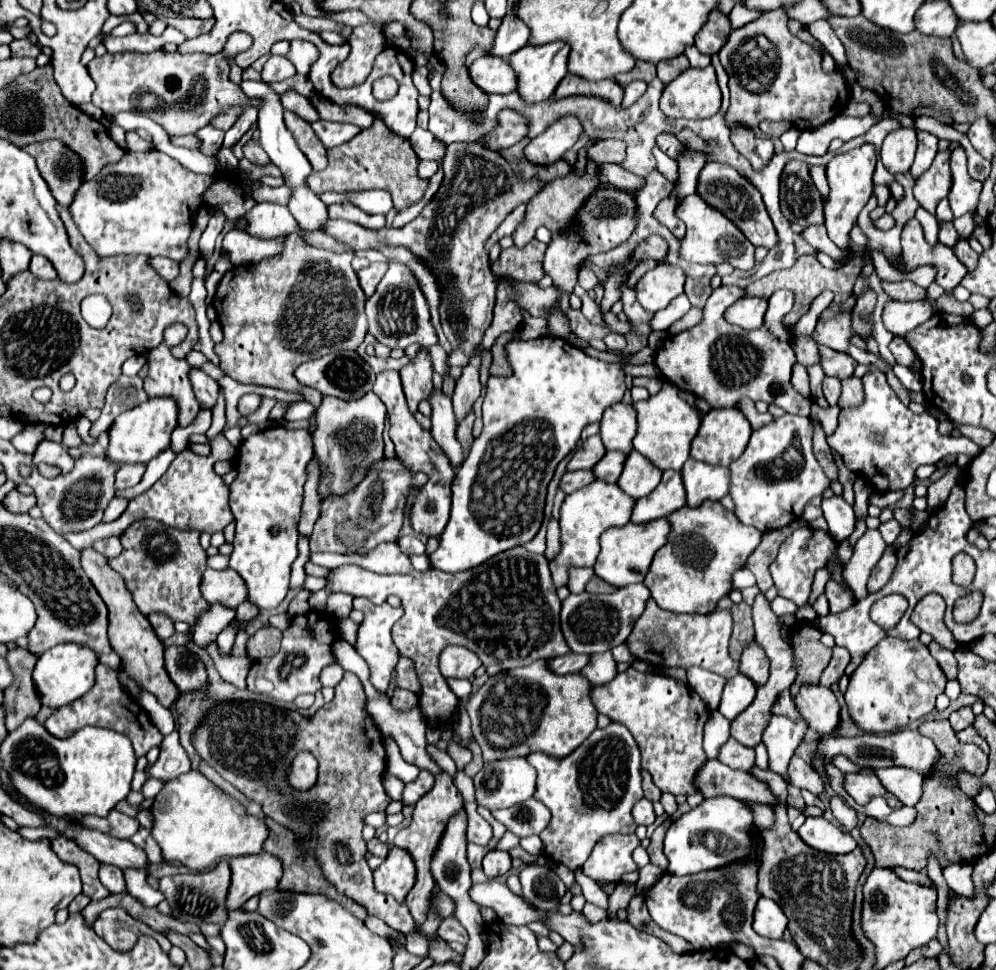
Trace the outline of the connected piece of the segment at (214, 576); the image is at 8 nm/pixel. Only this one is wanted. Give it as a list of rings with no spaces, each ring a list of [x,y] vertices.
[[[206,569],[200,591],[208,603],[220,603],[224,607],[234,607],[234,609],[248,597],[246,583],[234,569],[226,571]]]

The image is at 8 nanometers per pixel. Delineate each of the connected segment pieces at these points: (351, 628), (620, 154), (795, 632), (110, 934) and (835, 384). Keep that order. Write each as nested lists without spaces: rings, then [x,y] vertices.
[[[344,617],[342,619],[342,639],[344,641],[348,641],[352,647],[354,647],[354,643],[356,643],[358,632],[358,624],[354,623],[350,617]]]
[[[598,139],[586,149],[586,159],[596,163],[596,169],[604,163],[620,165],[626,159],[626,143],[620,139]]]
[[[810,623],[792,629],[792,647],[796,653],[796,671],[798,671],[798,677],[790,687],[794,697],[804,683],[818,683],[820,673],[830,661],[832,649],[820,643],[820,631],[814,629]]]
[[[106,909],[106,911],[102,911],[100,917],[94,921],[94,931],[100,937],[104,937],[116,951],[132,949],[140,935],[152,935],[166,953],[172,947],[170,941],[160,931],[152,931],[152,927],[148,927],[140,919],[134,919],[124,909]]]
[[[824,377],[824,395],[826,395],[826,401],[830,403],[830,407],[838,405],[838,397],[840,397],[840,381],[836,377]]]

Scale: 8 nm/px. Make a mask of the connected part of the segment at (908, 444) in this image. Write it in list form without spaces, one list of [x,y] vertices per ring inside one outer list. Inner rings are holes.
[[[870,367],[870,373],[862,377],[864,403],[856,407],[844,407],[840,411],[838,429],[826,439],[828,445],[840,453],[844,465],[852,473],[860,473],[866,467],[876,467],[882,479],[866,479],[878,491],[906,489],[914,481],[914,473],[920,465],[938,463],[942,457],[964,453],[970,459],[980,453],[980,447],[966,437],[942,437],[936,429],[938,421],[926,409],[922,415],[912,413],[890,389],[884,373],[878,367]]]

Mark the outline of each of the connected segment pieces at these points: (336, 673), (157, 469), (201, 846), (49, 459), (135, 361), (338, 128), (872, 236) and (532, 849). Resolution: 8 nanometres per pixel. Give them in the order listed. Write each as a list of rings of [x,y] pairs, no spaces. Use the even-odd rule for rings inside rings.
[[[328,665],[328,667],[324,667],[320,681],[324,687],[336,687],[342,677],[344,677],[344,669],[340,665]]]
[[[170,448],[160,453],[148,462],[146,471],[138,485],[124,490],[116,490],[115,497],[132,499],[132,497],[148,490],[167,471],[175,456],[176,454]]]
[[[188,771],[180,777],[168,781],[164,785],[164,789],[156,795],[156,801],[152,805],[152,813],[154,813],[152,835],[162,849],[162,857],[166,861],[178,859],[194,871],[208,869],[210,865],[214,865],[220,859],[229,860],[232,857],[260,853],[264,841],[268,839],[266,823],[260,817],[250,815],[234,797],[224,795],[224,791],[218,785],[214,785],[212,781],[208,781],[200,771]]]
[[[42,441],[34,453],[34,463],[50,463],[50,465],[58,465],[62,469],[62,473],[68,473],[74,465],[74,459],[68,455],[68,447],[64,447],[62,443],[54,443],[54,441]]]
[[[142,355],[140,357],[132,357],[132,359],[128,359],[128,363],[124,363],[122,373],[124,375],[138,375],[144,365],[146,365],[146,359]]]
[[[316,121],[312,123],[312,129],[324,143],[324,147],[336,147],[346,143],[348,139],[354,139],[362,129],[352,123],[332,123],[332,121]]]
[[[872,197],[872,199],[866,203],[864,211],[860,211],[858,223],[860,223],[862,231],[868,235],[868,239],[870,239],[868,245],[870,245],[870,247],[882,251],[884,255],[896,257],[896,255],[900,255],[900,227],[902,227],[902,225],[896,225],[896,227],[892,227],[890,231],[880,231],[880,229],[872,227],[872,219],[868,217],[868,213],[870,213],[874,207],[876,207],[876,199]]]
[[[540,837],[520,839],[520,847],[522,847],[524,851],[528,851],[530,855],[534,855],[534,857],[538,857],[538,855],[542,853],[542,841],[540,841]]]

